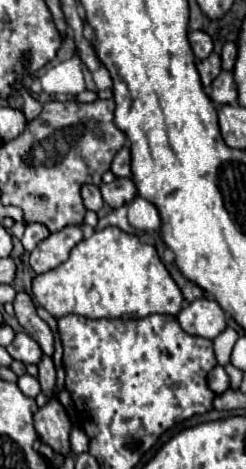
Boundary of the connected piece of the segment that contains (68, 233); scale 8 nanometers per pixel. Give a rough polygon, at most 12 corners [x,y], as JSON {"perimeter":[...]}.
{"perimeter":[[81,226],[51,234],[31,252],[35,274],[49,272],[69,258],[83,240]]}

